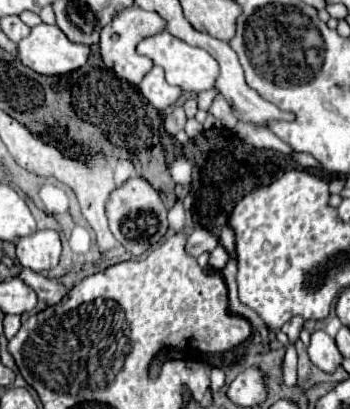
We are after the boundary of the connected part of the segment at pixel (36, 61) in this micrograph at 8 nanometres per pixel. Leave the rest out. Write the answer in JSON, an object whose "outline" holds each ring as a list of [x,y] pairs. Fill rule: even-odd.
{"outline":[[[37,25],[17,43],[19,59],[41,75],[61,75],[87,63],[89,47],[71,43],[57,25]]]}

